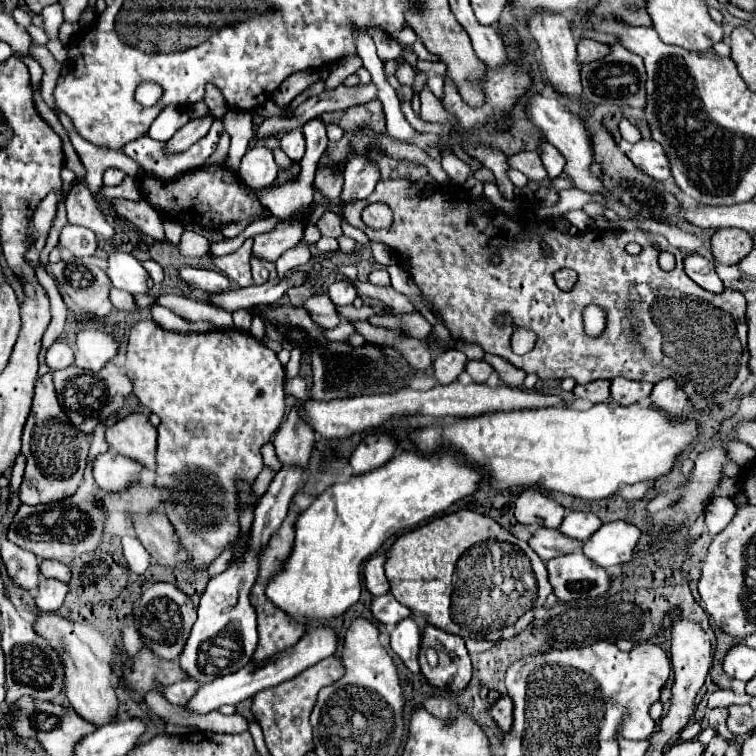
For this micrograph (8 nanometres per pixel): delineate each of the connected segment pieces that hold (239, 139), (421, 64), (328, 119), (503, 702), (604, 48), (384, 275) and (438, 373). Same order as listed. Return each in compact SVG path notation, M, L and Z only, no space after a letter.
M227 111L225 113L225 131L231 135L231 147L229 147L229 159L224 162L235 173L239 172L239 165L243 153L247 151L251 139L253 139L253 129L251 129L251 113L245 111Z
M419 59L417 68L421 71L428 72L429 77L433 76L432 74L440 74L443 77L446 73L446 65L441 62L422 61Z
M369 101L365 105L355 105L345 111L333 111L321 115L323 123L335 123L345 131L355 131L355 127L367 127L367 131L385 131L385 113L381 101Z
M505 695L501 697L491 709L489 709L489 715L493 717L493 721L497 723L497 727L507 733L511 729L511 721L513 721L513 703L511 699Z
M581 39L579 45L577 45L579 63L597 61L597 59L605 57L609 49L611 49L611 45L607 45L607 43L599 43L599 41L595 41L595 39Z
M373 269L373 271L371 271L371 275L369 275L369 283L379 285L379 287L387 287L387 285L391 285L387 269Z
M459 349L443 351L433 363L435 379L443 385L453 383L453 381L457 381L461 371L465 371L465 365L467 365L467 357Z

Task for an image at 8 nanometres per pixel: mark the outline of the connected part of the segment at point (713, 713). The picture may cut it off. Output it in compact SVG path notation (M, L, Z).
M717 707L717 709L711 709L711 711L707 711L707 723L721 735L721 737L725 737L725 739L733 739L733 735L731 735L731 731L727 729L727 709L721 709L721 707Z

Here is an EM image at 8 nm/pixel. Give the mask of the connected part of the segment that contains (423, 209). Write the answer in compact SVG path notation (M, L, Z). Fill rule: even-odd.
M403 177L403 179L383 179L383 181L377 183L377 187L375 187L375 191L369 195L369 199L361 199L361 201L343 205L343 219L345 219L349 225L353 225L353 227L365 231L367 237L369 237L371 241L385 243L385 245L395 253L395 257L399 259L401 267L407 269L407 271L411 273L415 285L421 289L421 295L437 309L437 313L439 313L441 319L443 319L443 325L451 331L451 335L453 335L455 339L477 343L477 345L481 345L481 347L485 349L485 353L499 355L499 357L503 357L505 361L513 363L515 367L523 369L525 373L535 373L539 379L567 379L567 377L571 377L571 379L575 379L577 385L585 385L585 383L595 381L595 379L613 379L613 377L627 377L627 379L633 379L633 381L649 381L649 383L659 383L659 379L675 377L675 379L679 379L679 383L691 381L691 403L693 403L693 407L695 407L697 411L707 411L707 413L709 413L715 405L717 405L717 407L723 407L729 399L737 397L737 393L739 393L743 381L751 375L751 369L749 369L749 351L747 351L745 297L743 297L741 291L725 289L723 293L713 295L711 291L707 291L707 289L699 287L697 283L693 283L693 281L685 275L685 271L683 271L683 257L685 257L683 251L671 247L663 235L649 235L649 233L643 233L643 231L621 231L621 229L613 229L613 231L591 229L591 231L585 231L585 233L581 233L581 235L579 235L579 233L577 233L577 235L571 235L571 233L557 231L557 229L553 229L553 227L549 227L549 225L545 225L545 223L541 223L541 221L535 223L535 227L527 233L527 219L525 219L525 217L521 217L521 215L507 215L507 213L503 213L501 209L495 209L493 213L483 213L481 207L493 207L491 201L489 201L485 195L469 197L461 187L455 187L455 189L437 189L437 191L433 191L433 193L419 193L419 191L415 191L415 181ZM363 201L385 201L385 203L391 207L391 211L393 211L393 217L395 217L395 219L393 219L393 225L391 225L389 229L369 229L369 227L361 221ZM541 241L547 243L547 245L551 245L551 249L553 249L553 255L551 255L551 257L543 257ZM629 241L635 241L635 243L641 245L641 253L639 253L639 255L629 255L629 253L625 251L625 245L627 245ZM659 251L669 251L669 253L675 255L677 267L675 267L673 271L669 271L669 273L667 273L667 271L661 271L661 267L657 265ZM495 255L501 257L501 263L499 263L499 265L493 265L493 263L491 263L491 259L493 259ZM563 267L569 267L569 269L577 271L577 275L579 275L575 287L573 287L571 291L567 291L567 293L563 293L561 289L557 289L557 285L555 285L555 281L553 281L553 273L559 271L559 269L563 269ZM587 305L599 305L599 307L605 311L605 315L607 315L607 325L605 325L605 329L603 329L603 333L601 333L599 337L589 337L589 335L585 333L585 325L583 325L583 309L585 309ZM501 315L509 315L509 317L513 319L513 325L499 325L499 323L497 323L497 317L501 317ZM517 325L519 325L519 327L533 329L537 334L537 343L535 343L533 351L529 351L527 355L515 355L515 353L511 351L509 339L511 339L511 335L513 335L513 327L517 327ZM665 343L671 343L671 347L675 345L673 349L679 351L679 357L677 357L677 353L675 353L675 359L673 359L673 357L667 357L665 351L663 351Z

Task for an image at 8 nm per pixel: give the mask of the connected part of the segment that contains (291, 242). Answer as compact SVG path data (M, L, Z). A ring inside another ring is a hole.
M309 209L303 211L299 215L299 219L295 219L295 221L281 221L273 231L255 235L255 245L253 245L255 259L275 261L275 259L279 259L279 255L283 255L283 251L295 247L303 237L301 217L305 217L305 215L309 215Z

